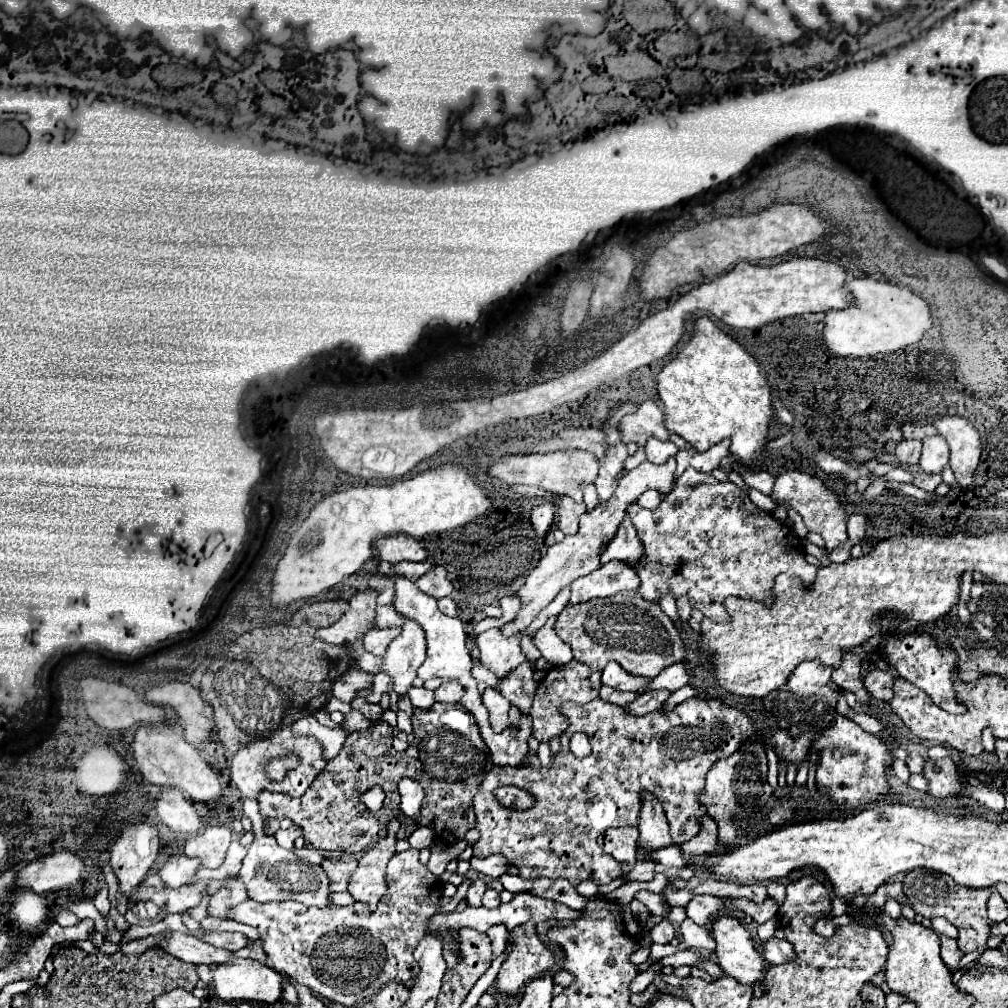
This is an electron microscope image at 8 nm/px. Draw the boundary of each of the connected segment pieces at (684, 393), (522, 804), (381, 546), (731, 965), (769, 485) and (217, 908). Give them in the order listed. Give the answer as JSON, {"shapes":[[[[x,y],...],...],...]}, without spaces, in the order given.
{"shapes":[[[[709,317],[697,321],[691,341],[661,369],[657,375],[657,391],[665,405],[667,429],[681,435],[697,451],[707,451],[711,445],[729,437],[729,453],[743,465],[767,457],[769,433],[777,421],[773,389],[757,361]]],[[[525,789],[523,791],[493,791],[493,795],[499,799],[499,803],[503,803],[503,807],[515,809],[515,811],[525,811],[535,805],[535,795],[531,795]]],[[[403,533],[381,537],[377,539],[375,545],[379,549],[379,557],[391,565],[399,561],[425,561],[427,559],[427,551],[413,537],[407,537]]],[[[731,915],[717,917],[711,927],[713,927],[713,933],[715,933],[715,943],[717,943],[717,963],[723,969],[723,973],[735,977],[743,985],[749,985],[749,987],[761,985],[763,987],[769,963],[767,963],[765,955],[761,955],[761,951],[757,951],[749,931]]],[[[755,471],[755,473],[745,473],[743,475],[745,483],[751,487],[751,489],[757,489],[765,495],[771,495],[773,493],[773,485],[775,485],[775,477],[767,471]]],[[[239,879],[227,881],[215,895],[211,896],[207,913],[209,917],[217,917],[217,919],[229,919],[227,910],[239,902],[249,899],[244,885]]]]}

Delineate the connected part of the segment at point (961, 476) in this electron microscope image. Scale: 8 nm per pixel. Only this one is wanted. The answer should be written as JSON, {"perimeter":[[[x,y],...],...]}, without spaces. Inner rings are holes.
{"perimeter":[[[943,417],[935,423],[935,427],[949,443],[953,463],[951,469],[959,485],[967,489],[973,483],[973,475],[982,455],[982,444],[977,429],[965,417]]]}

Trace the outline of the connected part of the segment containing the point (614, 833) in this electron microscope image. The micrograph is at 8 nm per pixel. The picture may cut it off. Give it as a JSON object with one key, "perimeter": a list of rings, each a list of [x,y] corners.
{"perimeter":[[[619,827],[619,829],[607,829],[601,837],[599,843],[603,843],[603,849],[613,855],[619,863],[625,863],[627,867],[635,867],[635,839],[637,839],[637,829],[633,827]]]}

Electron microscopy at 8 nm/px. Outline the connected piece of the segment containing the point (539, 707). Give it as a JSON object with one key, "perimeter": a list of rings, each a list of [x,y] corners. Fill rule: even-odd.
{"perimeter":[[[575,659],[569,661],[567,665],[557,665],[557,667],[549,669],[545,679],[537,687],[533,707],[531,707],[533,737],[543,743],[549,743],[553,737],[559,737],[567,727],[567,719],[563,719],[563,715],[559,715],[559,703],[563,703],[567,699],[577,701],[577,703],[589,703],[599,697],[599,689],[601,689],[601,671],[583,667],[583,663],[579,663]]]}

